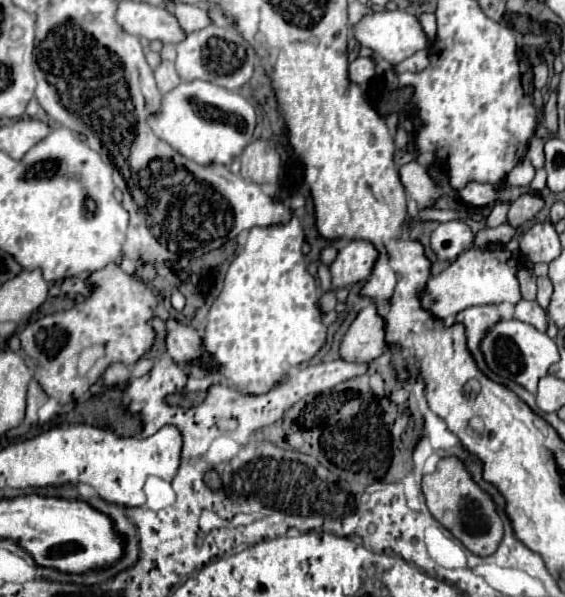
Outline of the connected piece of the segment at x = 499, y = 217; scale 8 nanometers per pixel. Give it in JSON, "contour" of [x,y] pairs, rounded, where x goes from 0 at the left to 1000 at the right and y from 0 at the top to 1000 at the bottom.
{"contour":[[[883,338],[883,342],[876,342],[876,345],[873,345],[873,352],[865,355],[865,362],[862,362],[862,369],[858,369],[862,382],[876,382],[876,379],[883,379],[883,375],[894,375],[894,372],[897,372],[901,342],[904,342],[904,338]]]}

